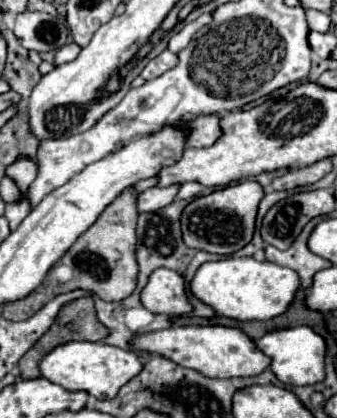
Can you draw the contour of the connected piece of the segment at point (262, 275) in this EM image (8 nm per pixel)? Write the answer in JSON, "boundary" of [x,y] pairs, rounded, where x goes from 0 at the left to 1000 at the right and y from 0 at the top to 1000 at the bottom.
{"boundary":[[[668,615],[650,624],[614,624],[585,644],[567,672],[567,696],[585,715],[626,730],[650,754],[709,768],[798,768],[840,754],[869,725],[887,687],[887,658],[869,644],[804,624],[763,624],[757,615]]]}

